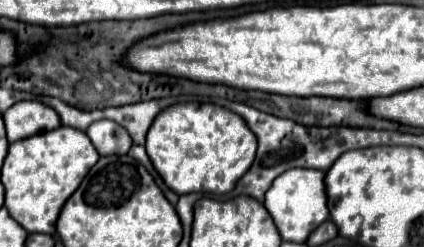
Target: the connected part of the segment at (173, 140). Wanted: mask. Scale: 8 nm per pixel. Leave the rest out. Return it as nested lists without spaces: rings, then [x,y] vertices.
[[[187,102],[187,104],[175,104],[159,112],[155,116],[149,132],[147,132],[147,154],[163,178],[163,182],[181,194],[191,194],[191,192],[205,192],[209,194],[227,194],[235,188],[235,184],[241,180],[241,176],[251,168],[257,152],[257,140],[255,134],[247,128],[245,120],[217,104],[197,104],[197,102]]]

